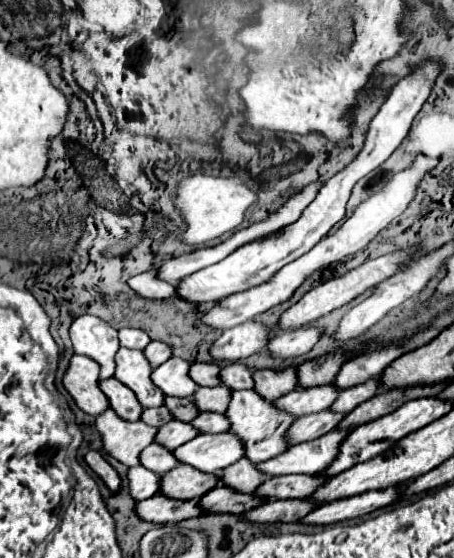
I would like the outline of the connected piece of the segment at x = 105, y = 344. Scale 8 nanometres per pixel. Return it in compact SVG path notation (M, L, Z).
M85 314L71 324L71 342L75 354L89 356L101 366L101 380L115 376L115 354L119 350L119 336L105 320Z

